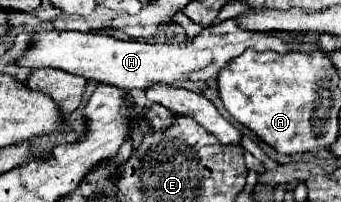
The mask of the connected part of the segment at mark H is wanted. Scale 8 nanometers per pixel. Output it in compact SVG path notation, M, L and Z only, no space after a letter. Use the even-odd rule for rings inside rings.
M225 20L211 24L201 30L199 36L181 44L147 44L147 42L123 42L109 34L95 32L59 32L41 28L31 38L27 50L17 58L17 64L25 68L59 68L63 72L71 72L83 76L85 80L93 80L99 84L111 84L123 90L147 88L151 84L173 84L177 80L209 80L217 78L219 70L229 64L233 58L243 54L247 48L265 52L273 50L279 54L295 50L311 50L313 46L307 42L285 42L279 38L281 32L247 32L241 30L237 20Z

